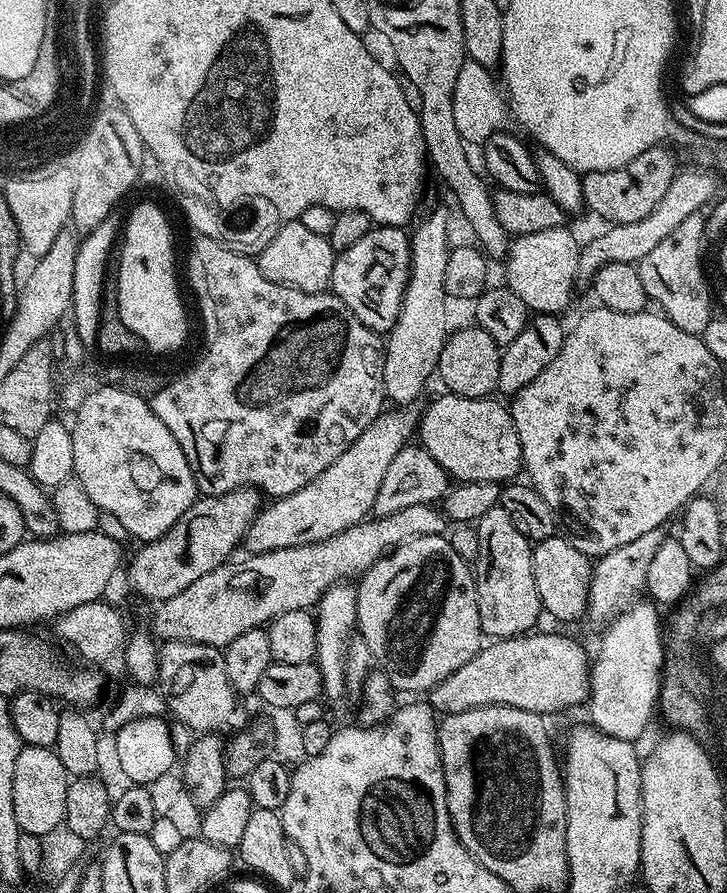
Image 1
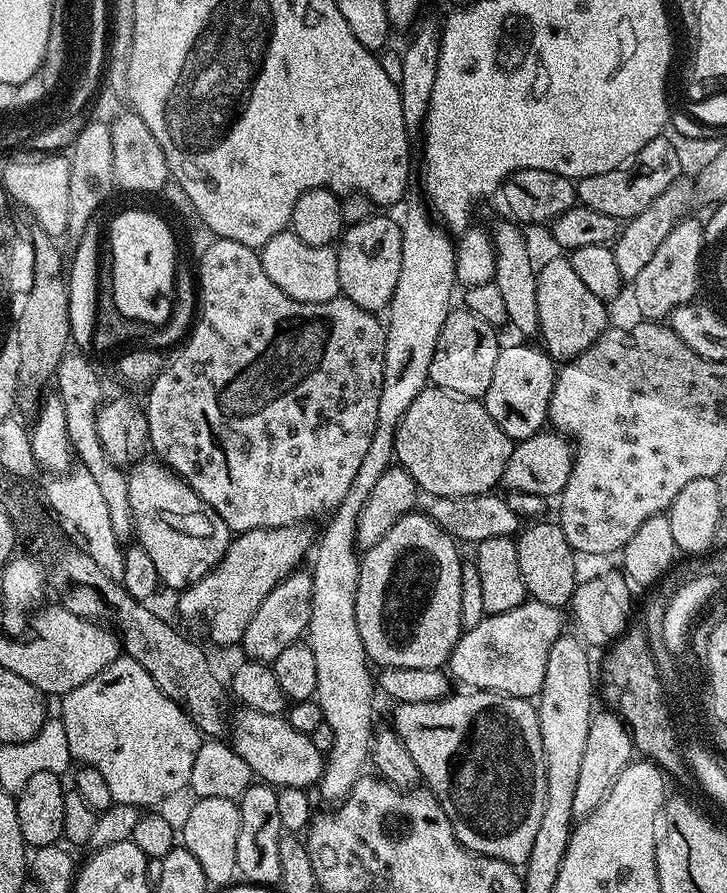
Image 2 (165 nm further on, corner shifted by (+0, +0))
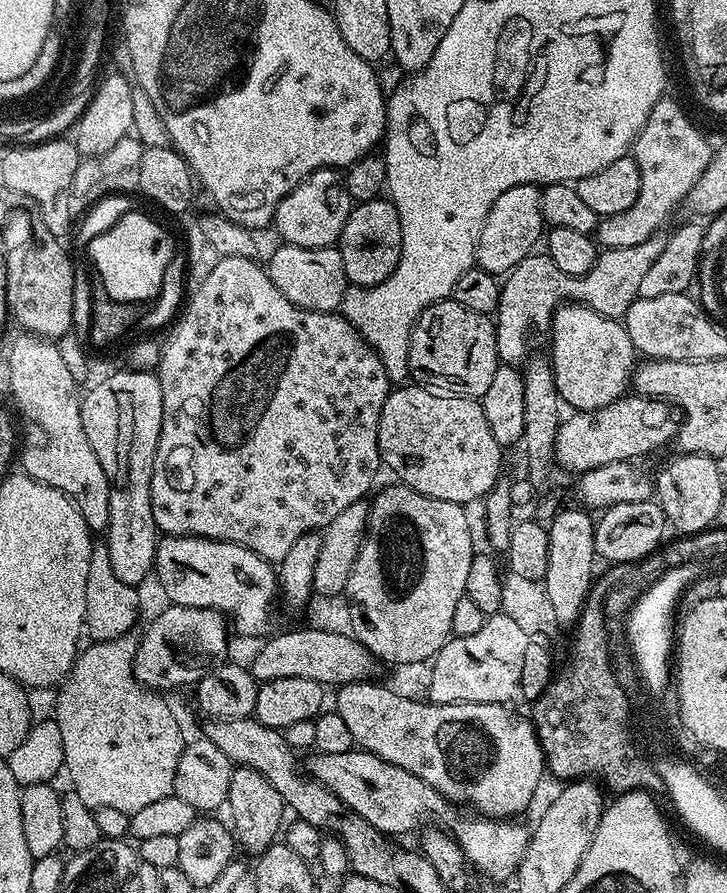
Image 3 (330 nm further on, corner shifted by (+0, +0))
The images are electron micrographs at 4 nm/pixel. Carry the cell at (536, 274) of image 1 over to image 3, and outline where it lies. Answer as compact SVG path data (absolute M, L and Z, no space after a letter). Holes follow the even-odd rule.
M565 302L557 308L556 313L552 316L551 332L550 363L554 382L561 401L567 407L569 404L569 409L577 412L593 412L599 408L610 406L629 391L634 380L634 369L638 364L638 353L636 347L630 342L630 334L619 319L598 314L584 304Z

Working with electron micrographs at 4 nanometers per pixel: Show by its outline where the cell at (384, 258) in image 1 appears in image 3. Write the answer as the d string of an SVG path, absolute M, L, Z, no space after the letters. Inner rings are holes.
M391 199L357 203L346 218L338 247L342 254L342 266L346 266L349 285L369 288L378 286L378 282L386 282L386 278L394 274L394 266L398 266L398 258L402 254L402 222Z

